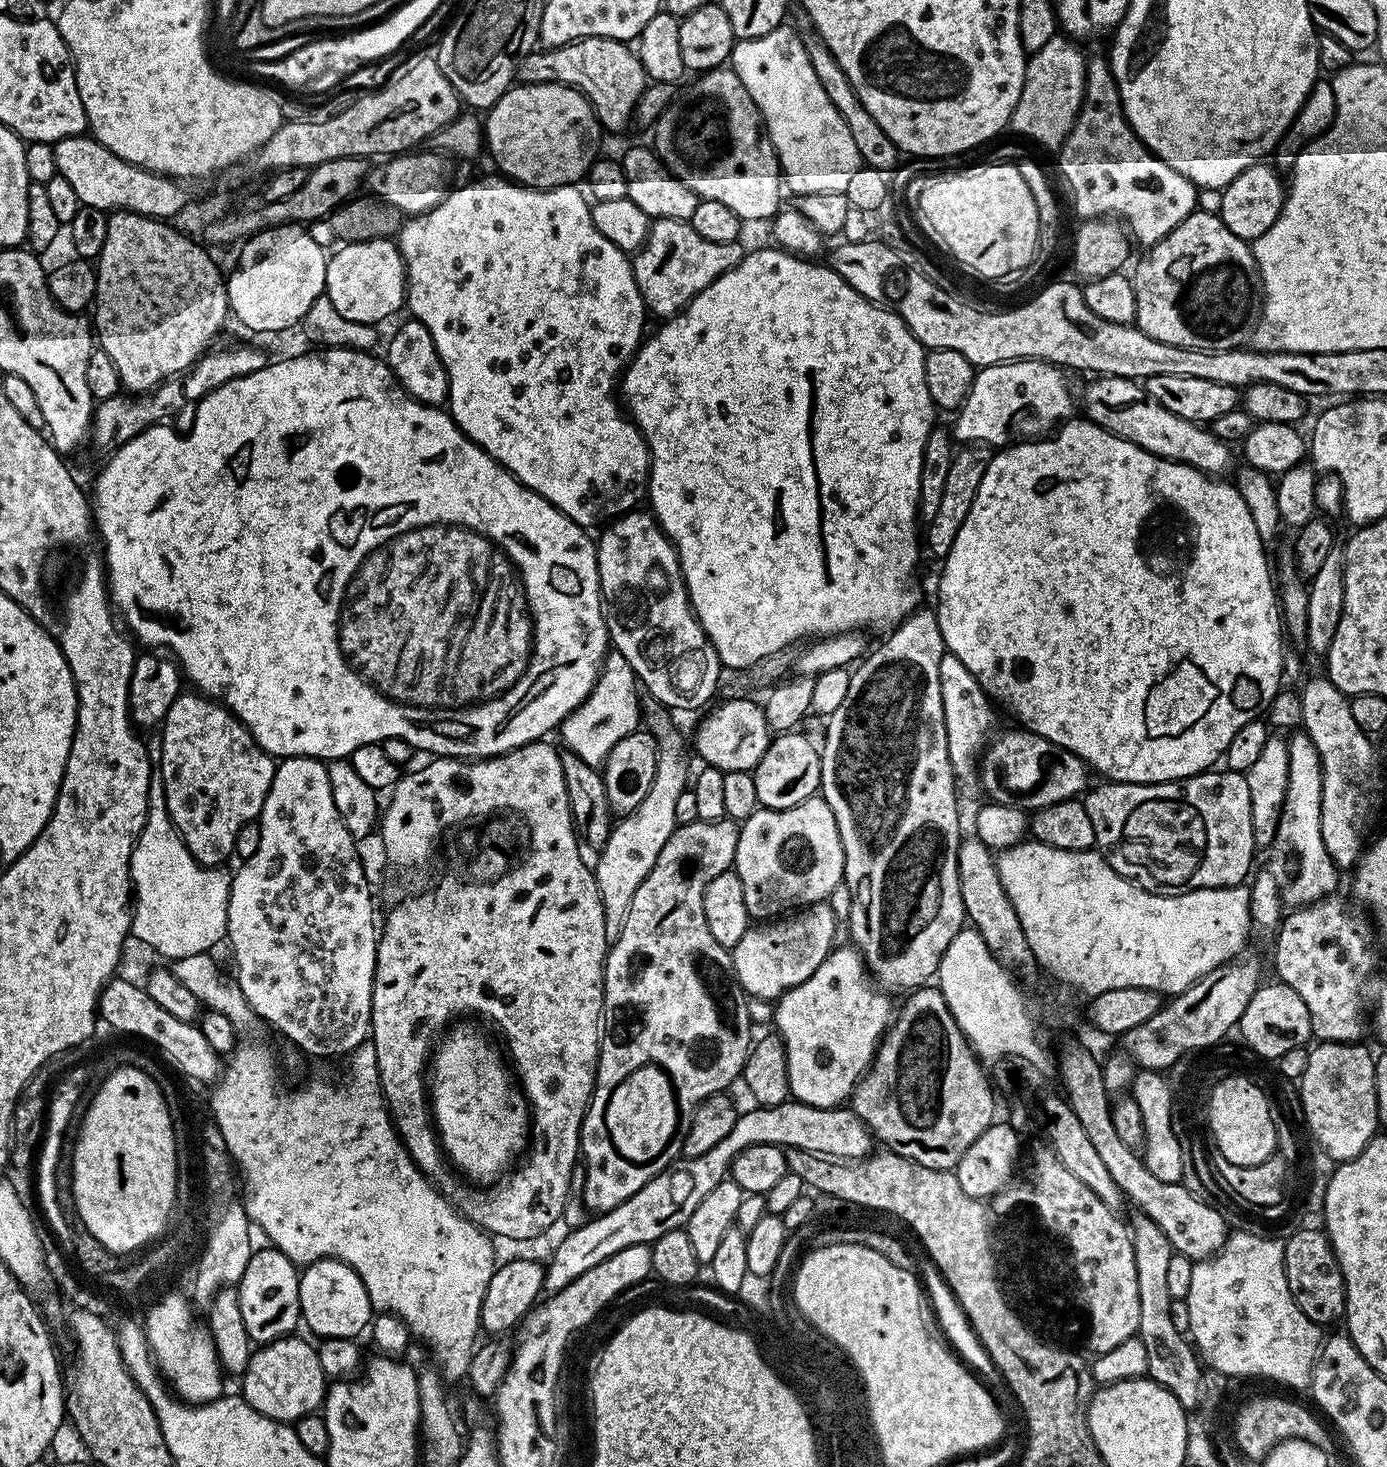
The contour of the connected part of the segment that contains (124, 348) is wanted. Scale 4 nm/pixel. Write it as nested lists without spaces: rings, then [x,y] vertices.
[[[113,211],[108,216],[106,242],[102,242],[102,250],[94,264],[96,273],[96,295],[94,299],[96,324],[94,320],[94,332],[98,337],[98,348],[99,351],[110,354],[110,362],[114,362],[114,367],[118,370],[121,385],[132,394],[151,393],[152,389],[157,388],[163,380],[169,380],[172,376],[178,376],[185,372],[194,361],[200,359],[213,347],[212,339],[223,330],[224,323],[230,320],[228,286],[225,273],[223,271],[220,273],[221,265],[212,260],[209,249],[199,239],[197,239],[198,241],[191,240],[190,237],[183,236],[178,229],[171,228],[170,225],[171,223],[155,220],[153,216],[143,216],[137,212]]]

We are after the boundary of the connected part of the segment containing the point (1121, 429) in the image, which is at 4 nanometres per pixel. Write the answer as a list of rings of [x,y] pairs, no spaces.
[[[1103,374],[1089,380],[1092,381],[1084,388],[1083,415],[1093,424],[1126,442],[1134,442],[1150,454],[1188,464],[1213,478],[1224,474],[1231,466],[1233,449],[1215,436],[1211,427],[1178,418],[1178,414],[1166,410],[1162,402],[1154,399],[1143,383]]]

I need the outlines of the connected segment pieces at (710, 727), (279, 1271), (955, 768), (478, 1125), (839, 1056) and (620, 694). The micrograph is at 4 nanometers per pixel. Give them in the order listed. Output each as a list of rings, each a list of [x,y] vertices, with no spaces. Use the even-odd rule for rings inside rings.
[[[728,700],[720,704],[700,724],[696,732],[696,752],[709,768],[726,772],[752,772],[768,749],[770,729],[764,709],[752,700]]]
[[[271,1246],[257,1247],[250,1262],[246,1262],[246,1274],[242,1274],[238,1291],[242,1319],[246,1322],[246,1334],[257,1345],[269,1344],[291,1336],[301,1323],[299,1306],[299,1282],[301,1273],[286,1254]]]
[[[951,654],[944,655],[942,662],[938,662],[938,686],[942,686],[942,714],[946,722],[946,742],[950,750],[952,771],[960,778],[970,775],[971,772],[973,775],[993,735],[992,727],[996,724],[993,701],[974,678],[974,674],[970,674],[970,670],[966,670],[966,666],[962,666],[962,662],[958,662],[958,658]]]
[[[468,1024],[451,1028],[447,1029],[446,1035],[439,1041],[430,1060],[430,1115],[438,1133],[440,1147],[451,1167],[469,1181],[488,1180],[491,1176],[498,1175],[511,1162],[512,1156],[519,1157],[529,1147],[530,1105],[523,1091],[514,1083],[510,1072],[508,1077],[508,1072],[500,1061],[499,1050],[491,1048],[486,1037],[479,1036]]]
[[[855,946],[833,947],[828,957],[805,981],[794,985],[775,1001],[775,1031],[784,1043],[788,1067],[788,1091],[799,1103],[834,1108],[843,1105],[855,1092],[860,1079],[872,1065],[884,1033],[892,1027],[894,1004],[880,988],[875,988],[874,977]]]
[[[615,650],[604,657],[600,677],[592,687],[592,693],[583,700],[560,725],[559,735],[564,735],[567,749],[578,754],[582,762],[593,766],[603,765],[604,759],[631,732],[637,731],[642,720],[642,696],[636,693],[638,681],[630,662]],[[637,723],[637,724],[636,724]]]

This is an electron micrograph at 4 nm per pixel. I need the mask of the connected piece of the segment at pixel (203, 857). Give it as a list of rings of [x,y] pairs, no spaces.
[[[192,690],[181,691],[174,706],[170,706],[164,716],[159,732],[158,774],[164,783],[164,797],[172,825],[201,866],[223,865],[223,860],[235,853],[238,830],[259,817],[270,790],[270,782],[274,782],[277,761],[265,752],[248,727],[232,711]]]

